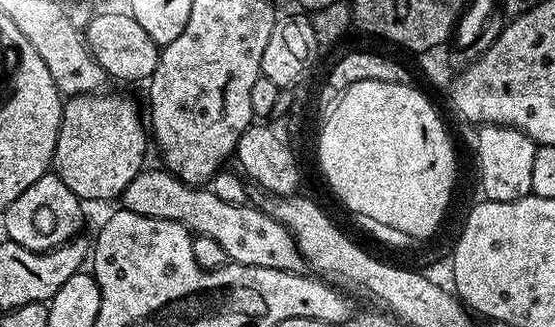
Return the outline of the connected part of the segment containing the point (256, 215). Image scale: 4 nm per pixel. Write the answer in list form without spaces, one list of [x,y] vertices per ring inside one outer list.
[[[166,169],[158,170],[141,170],[133,181],[129,181],[129,185],[123,190],[121,196],[122,210],[132,211],[141,217],[177,221],[195,235],[213,237],[213,241],[220,242],[221,247],[225,249],[228,260],[233,263],[257,265],[261,269],[281,269],[282,271],[293,271],[296,273],[304,270],[305,260],[303,254],[299,251],[299,245],[289,233],[289,229],[285,229],[285,225],[281,225],[281,221],[269,217],[258,206],[229,205],[229,201],[221,201],[221,197],[217,197],[210,189],[183,183],[177,176],[172,175]]]

